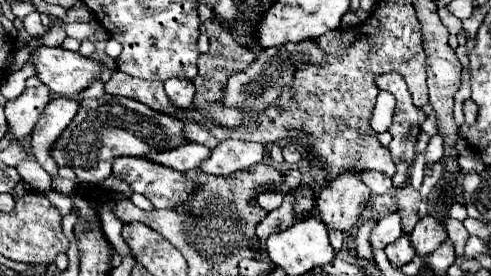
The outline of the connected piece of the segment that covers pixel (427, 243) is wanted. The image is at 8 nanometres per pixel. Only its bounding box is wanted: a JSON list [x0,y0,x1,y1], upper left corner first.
[410,216,448,256]

